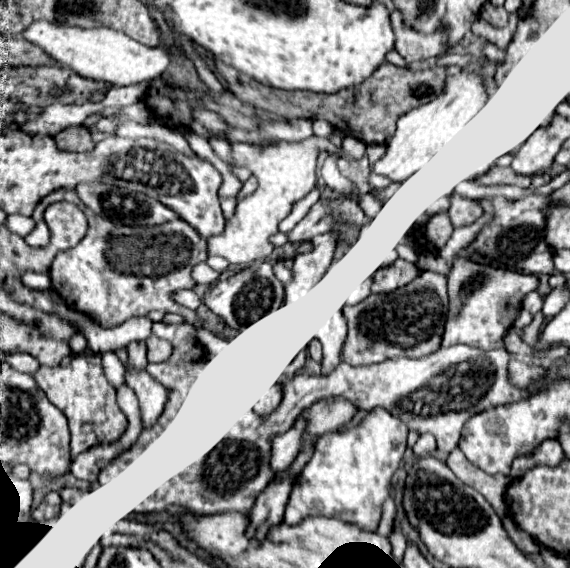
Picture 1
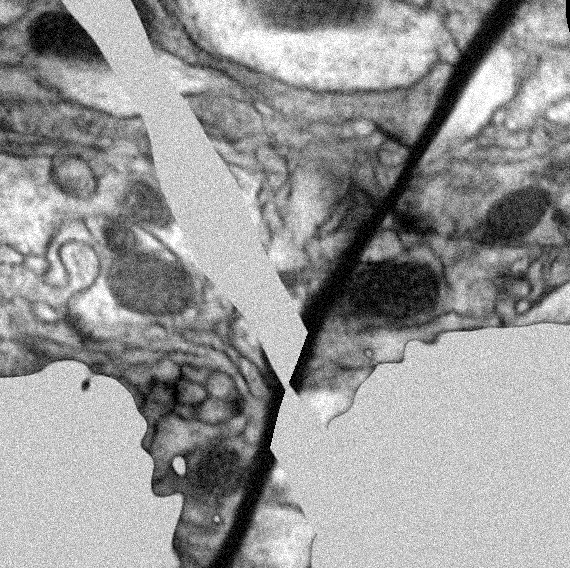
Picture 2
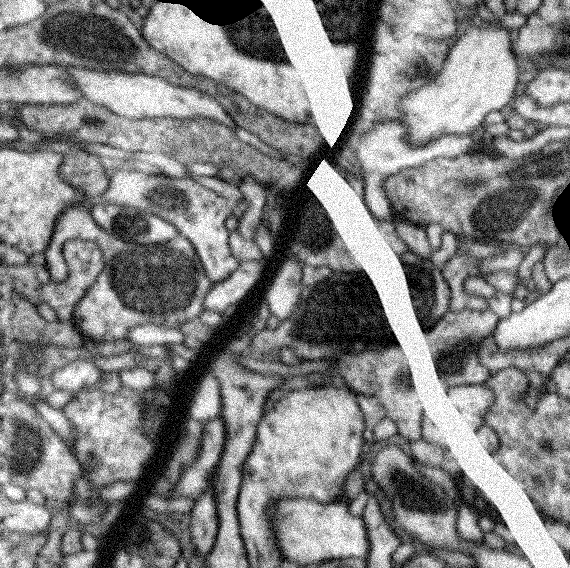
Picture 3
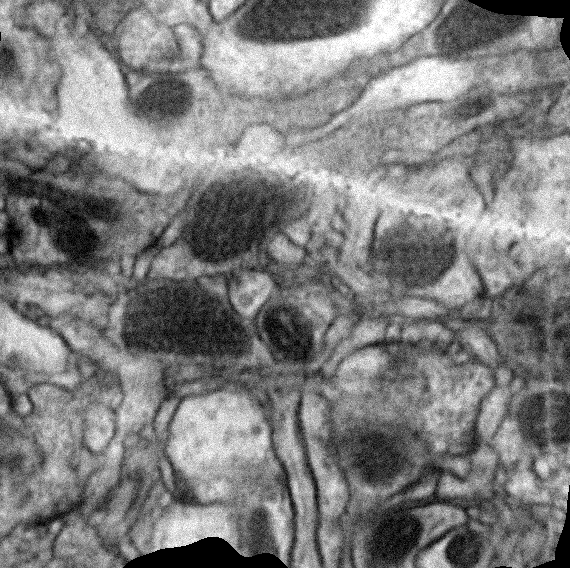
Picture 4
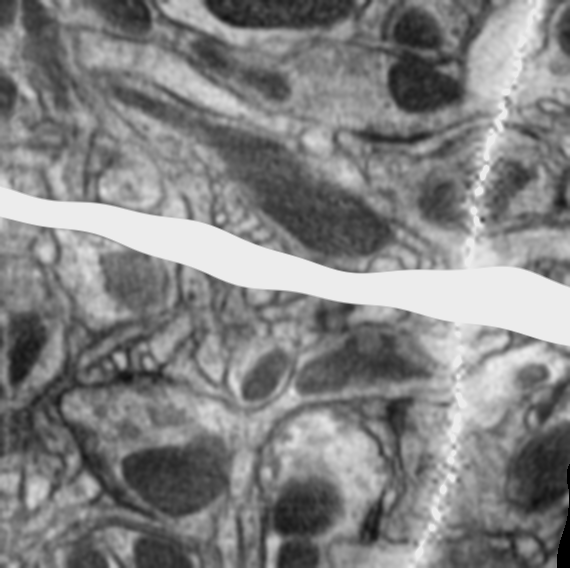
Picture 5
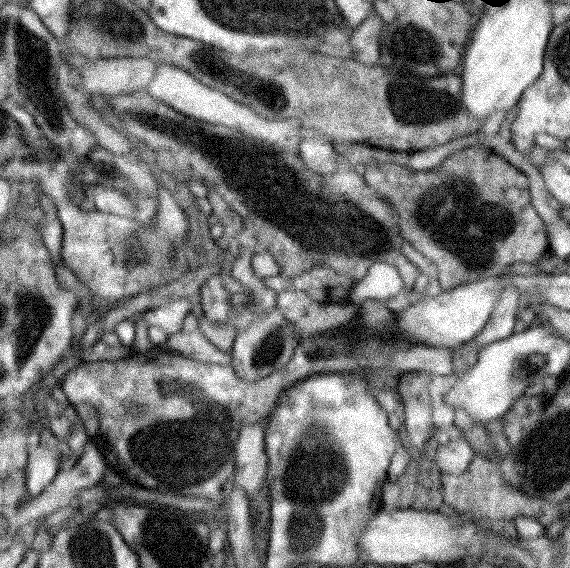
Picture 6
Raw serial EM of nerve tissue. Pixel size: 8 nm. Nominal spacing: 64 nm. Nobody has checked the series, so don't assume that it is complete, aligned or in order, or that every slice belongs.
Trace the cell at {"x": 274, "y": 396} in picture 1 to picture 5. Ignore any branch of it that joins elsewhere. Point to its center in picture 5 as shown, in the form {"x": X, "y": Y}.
{"x": 243, "y": 467}

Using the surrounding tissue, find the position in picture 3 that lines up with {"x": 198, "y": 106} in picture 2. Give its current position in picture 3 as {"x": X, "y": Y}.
{"x": 175, "y": 127}

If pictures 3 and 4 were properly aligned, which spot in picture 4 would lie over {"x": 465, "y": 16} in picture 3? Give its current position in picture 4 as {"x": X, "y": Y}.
{"x": 108, "y": 42}

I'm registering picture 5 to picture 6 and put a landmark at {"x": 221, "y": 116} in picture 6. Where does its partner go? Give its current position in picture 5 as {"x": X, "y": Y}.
{"x": 223, "y": 108}

